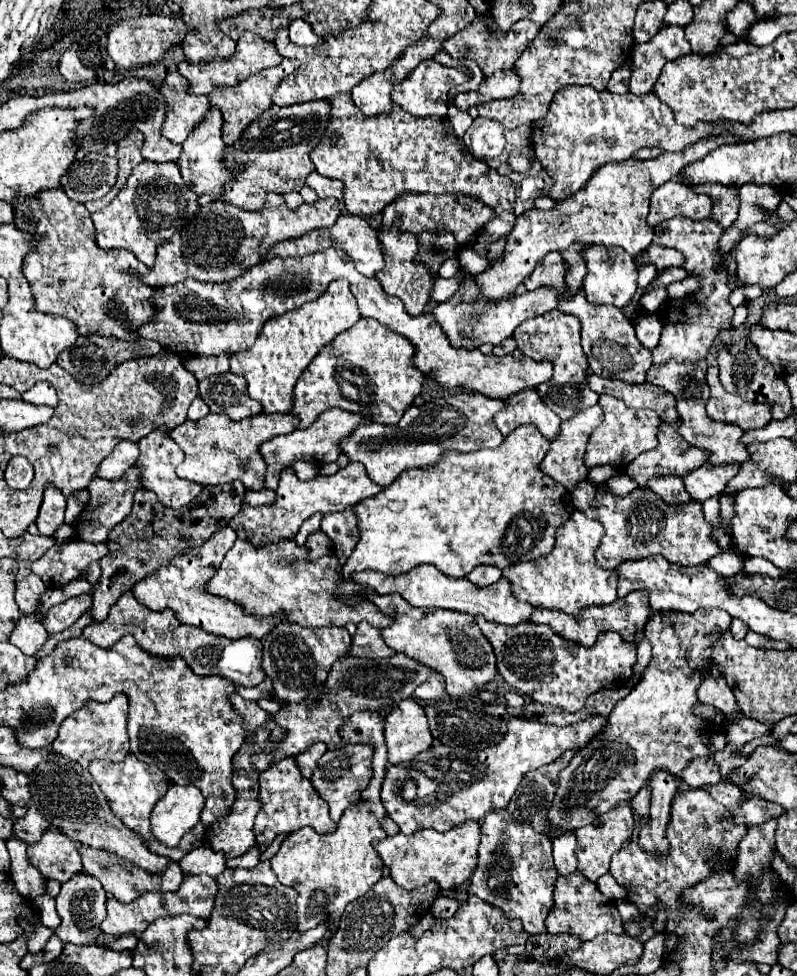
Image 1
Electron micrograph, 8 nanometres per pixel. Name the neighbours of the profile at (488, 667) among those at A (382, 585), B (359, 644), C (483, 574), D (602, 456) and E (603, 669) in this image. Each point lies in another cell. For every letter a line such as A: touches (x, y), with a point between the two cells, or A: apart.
A: touches (422, 606)
B: touches (385, 643)
C: apart
D: apart
E: touches (489, 642)

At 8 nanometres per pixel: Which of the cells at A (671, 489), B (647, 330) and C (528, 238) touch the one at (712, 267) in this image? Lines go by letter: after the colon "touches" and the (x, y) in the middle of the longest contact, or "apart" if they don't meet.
A: apart
B: touches (660, 333)
C: touches (653, 235)

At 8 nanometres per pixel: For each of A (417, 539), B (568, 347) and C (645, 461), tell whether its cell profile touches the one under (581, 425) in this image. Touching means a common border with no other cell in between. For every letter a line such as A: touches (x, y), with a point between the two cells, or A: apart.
A: touches (548, 474)
B: touches (579, 411)
C: apart

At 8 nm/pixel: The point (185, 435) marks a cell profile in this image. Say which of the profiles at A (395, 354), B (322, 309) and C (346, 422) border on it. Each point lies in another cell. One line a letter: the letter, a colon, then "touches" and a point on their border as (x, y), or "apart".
A: touches (296, 417)
B: touches (276, 412)
C: touches (263, 455)

